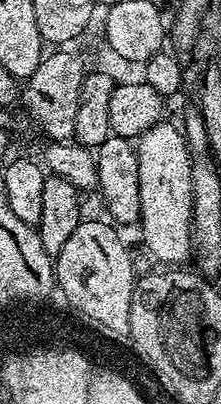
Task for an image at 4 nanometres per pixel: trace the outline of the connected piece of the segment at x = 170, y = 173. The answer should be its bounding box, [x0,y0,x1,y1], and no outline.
[136,121,194,265]

